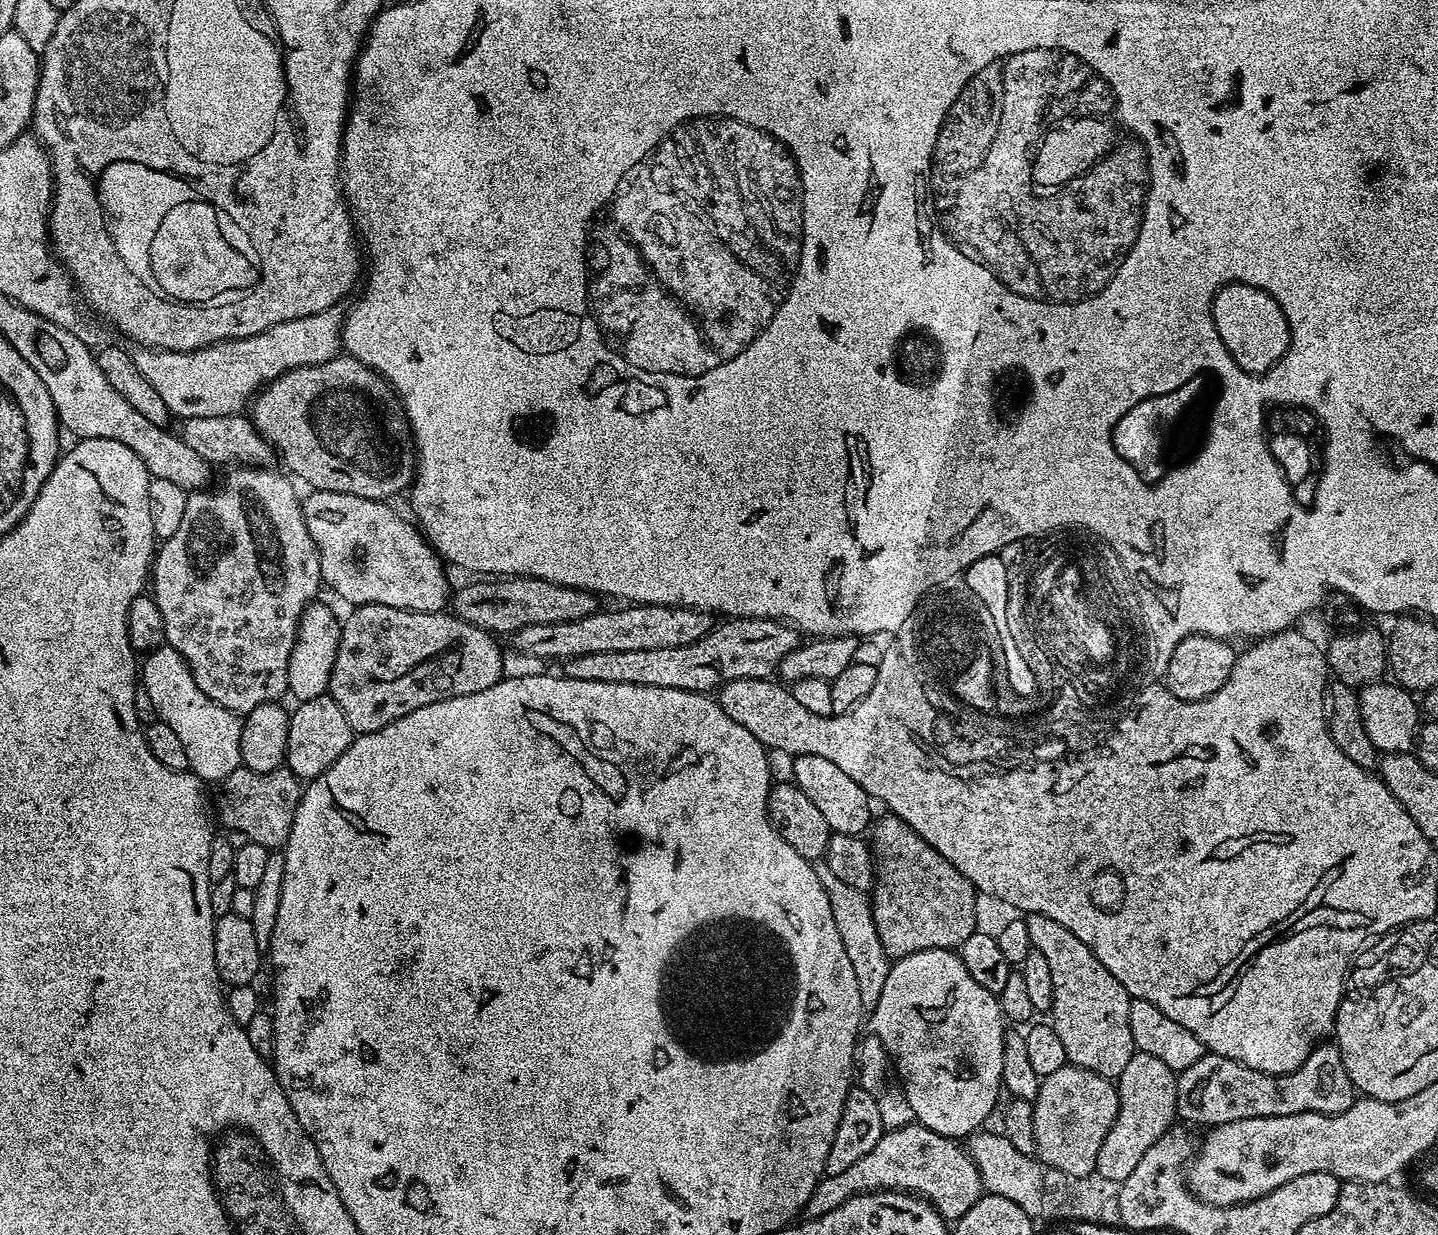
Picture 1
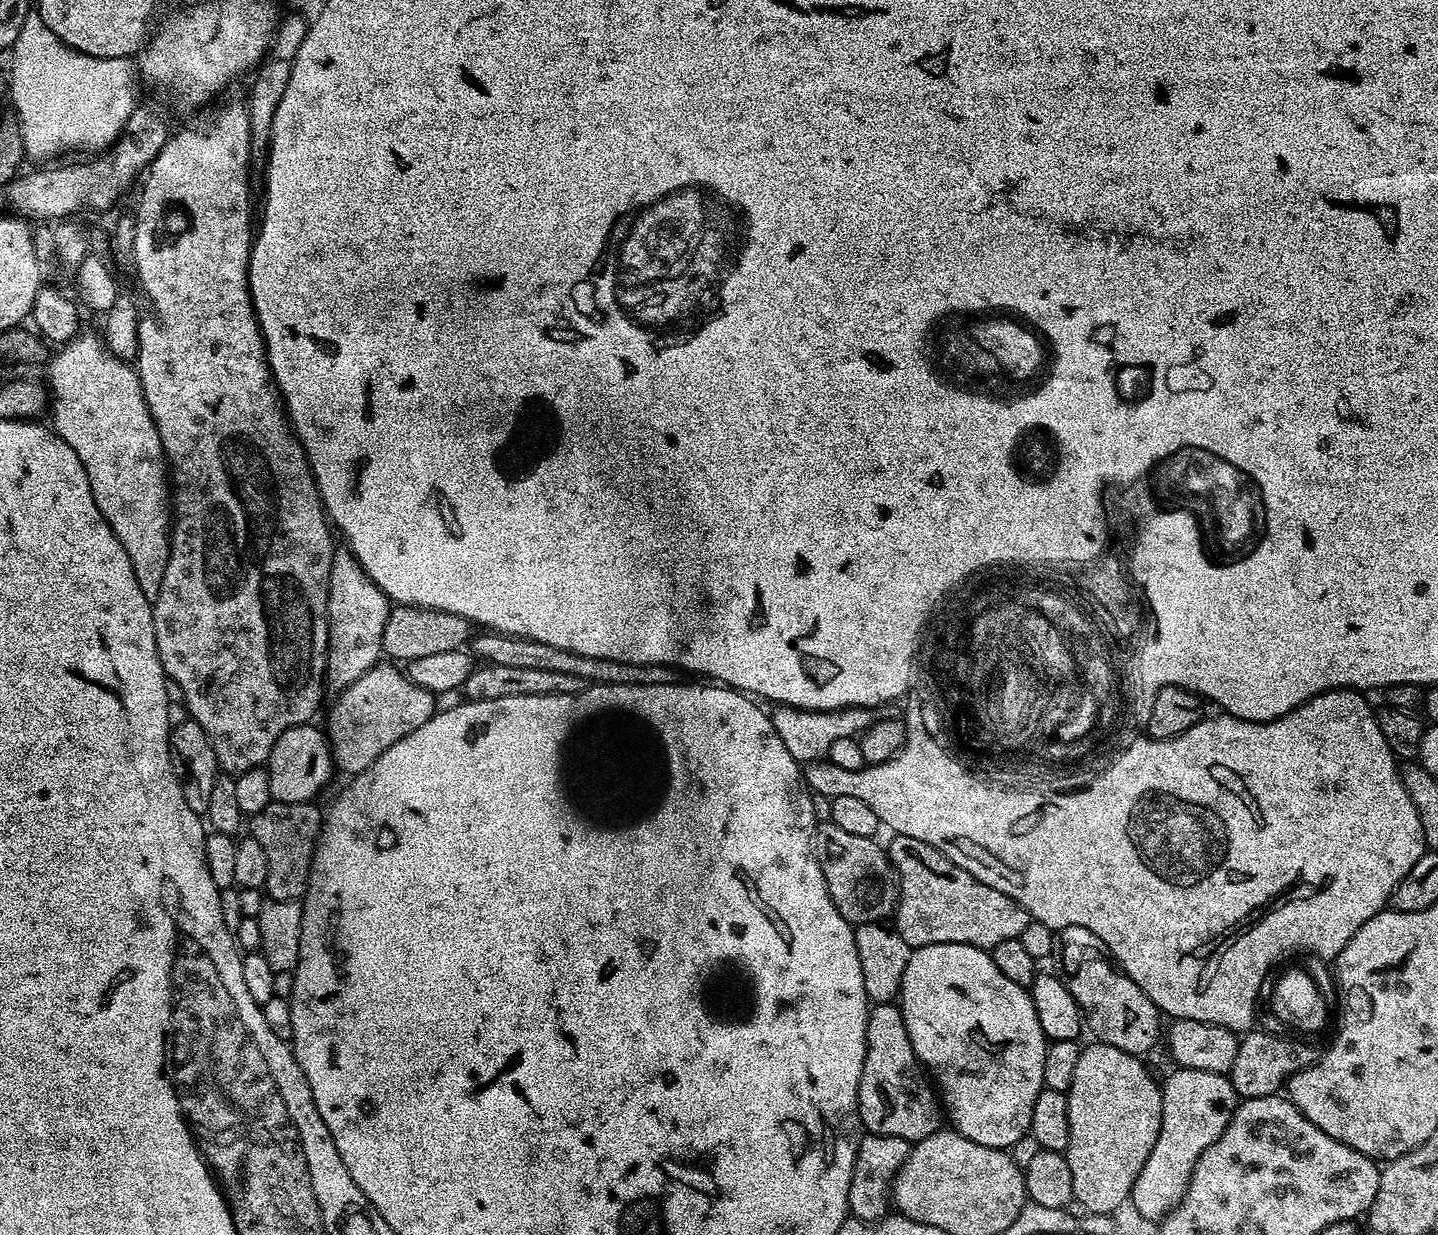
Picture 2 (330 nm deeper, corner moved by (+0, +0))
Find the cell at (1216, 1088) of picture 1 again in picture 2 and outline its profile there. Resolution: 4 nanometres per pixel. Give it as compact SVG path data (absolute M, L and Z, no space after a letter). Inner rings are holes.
M1249 1031L1239 1037L1238 1054L1234 1054L1234 1066L1230 1073L1237 1097L1245 1100L1277 1095L1295 1072L1309 1068L1318 1059L1318 1052L1300 1040L1287 1040L1284 1036L1256 1031Z

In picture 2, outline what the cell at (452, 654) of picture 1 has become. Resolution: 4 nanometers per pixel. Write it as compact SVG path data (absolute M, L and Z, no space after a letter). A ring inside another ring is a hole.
M381 662L366 670L362 678L351 684L335 697L336 705L328 716L326 735L332 748L332 762L337 769L347 774L366 770L378 754L390 750L398 738L406 738L422 722L426 722L436 710L436 697L422 686L410 682L395 663Z

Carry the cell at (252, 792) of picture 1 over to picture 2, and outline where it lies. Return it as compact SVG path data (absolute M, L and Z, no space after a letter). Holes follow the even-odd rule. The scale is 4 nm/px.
M273 802L267 804L257 815L251 817L250 835L262 846L266 854L266 882L263 891L273 900L299 901L308 888L308 879L312 869L312 859L316 853L316 843L320 840L320 829L322 827L322 812L316 809L315 803L309 802Z

